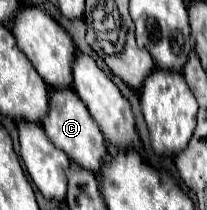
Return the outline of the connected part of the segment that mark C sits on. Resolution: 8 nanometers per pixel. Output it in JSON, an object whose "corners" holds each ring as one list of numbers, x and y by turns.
{"corners":[[51,90,51,104,49,104,49,112,41,122,45,134,49,136,49,140,61,148,71,162,79,164,81,168,87,168,89,172,99,172,99,168,105,164,105,156,109,154,109,146,101,134,101,130,97,128,95,120,91,118,91,114,87,112,87,108,83,106,83,102,79,100,79,96,69,90]]}

